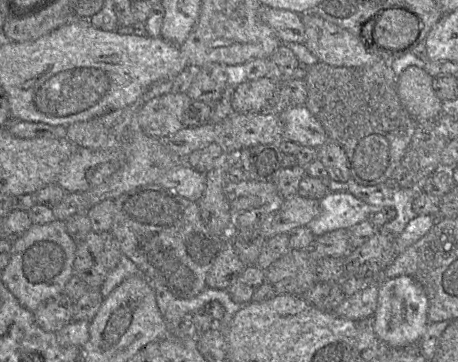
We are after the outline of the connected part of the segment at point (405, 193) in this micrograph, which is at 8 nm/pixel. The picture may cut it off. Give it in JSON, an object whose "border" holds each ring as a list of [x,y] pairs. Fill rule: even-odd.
{"border":[[[392,176],[386,182],[373,186],[360,185],[352,177],[347,182],[327,180],[327,185],[329,192],[349,192],[376,208],[394,208],[396,216],[381,228],[393,236],[402,233],[407,223],[417,215],[413,201],[418,188],[399,187],[392,181]]]}

